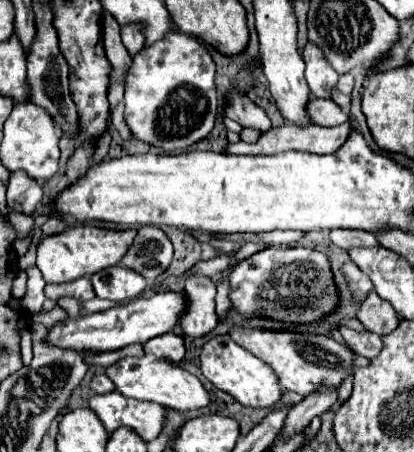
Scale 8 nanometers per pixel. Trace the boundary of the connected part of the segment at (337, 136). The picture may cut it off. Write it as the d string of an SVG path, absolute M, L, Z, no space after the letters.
M284 123L282 127L272 127L270 133L262 133L260 139L256 143L234 143L234 145L228 145L228 153L236 153L236 155L276 155L276 153L282 153L282 151L308 151L308 153L318 153L318 155L326 155L326 153L336 153L344 141L350 137L352 133L352 123L344 123L344 125L338 125L338 127L320 127L320 125L310 125L306 129L300 129L292 123Z

